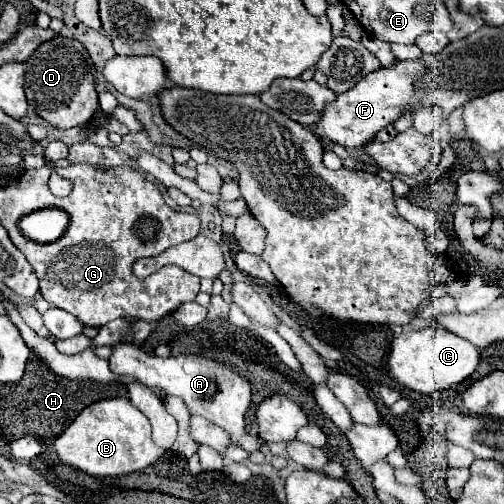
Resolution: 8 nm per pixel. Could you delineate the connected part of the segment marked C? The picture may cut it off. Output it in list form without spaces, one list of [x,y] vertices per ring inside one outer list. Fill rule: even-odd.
[[[428,326],[422,330],[402,332],[392,338],[388,362],[386,362],[386,376],[414,392],[430,394],[436,390],[446,390],[464,378],[468,378],[478,366],[478,348],[468,340],[450,334],[450,330],[442,326]]]

